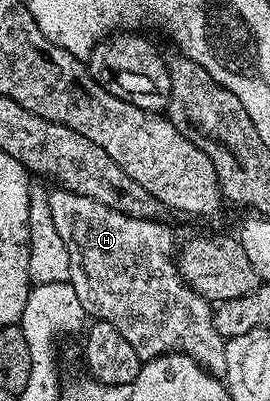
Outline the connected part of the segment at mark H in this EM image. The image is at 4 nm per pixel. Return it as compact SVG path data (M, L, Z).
M56 186L49 191L49 206L53 212L54 227L58 230L59 237L66 244L70 256L70 276L69 284L72 284L74 291L78 294L78 299L82 304L82 310L85 317L92 320L105 320L114 326L114 330L118 330L118 334L122 334L122 338L126 338L126 342L130 342L130 346L134 346L134 350L140 356L141 361L147 362L156 360L160 356L167 356L170 352L183 352L184 355L190 357L194 362L198 362L212 376L223 377L226 374L226 346L225 338L222 334L218 334L218 330L214 330L214 311L213 305L204 296L199 296L197 292L189 286L186 281L180 277L180 269L178 267L178 243L172 237L170 229L160 220L143 220L142 218L134 218L122 214L118 210L114 210L110 206L102 206L102 202L94 202L94 198L86 198L82 194L74 194L67 192L64 188Z

